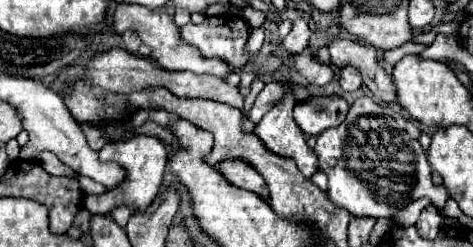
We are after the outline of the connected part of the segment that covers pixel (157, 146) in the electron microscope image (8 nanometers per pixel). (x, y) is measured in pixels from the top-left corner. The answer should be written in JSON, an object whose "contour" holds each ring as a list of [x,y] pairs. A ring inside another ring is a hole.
{"contour":[[[131,135],[131,137],[123,137],[119,143],[107,143],[101,151],[99,151],[101,161],[117,161],[121,167],[125,167],[127,171],[127,181],[121,183],[121,187],[111,189],[103,195],[89,195],[85,197],[85,209],[97,209],[97,213],[107,213],[113,211],[115,205],[127,205],[129,209],[137,211],[137,209],[145,209],[155,195],[161,189],[161,181],[163,181],[163,173],[165,173],[165,165],[167,165],[167,147],[157,139],[157,137],[149,137],[149,135]]]}

